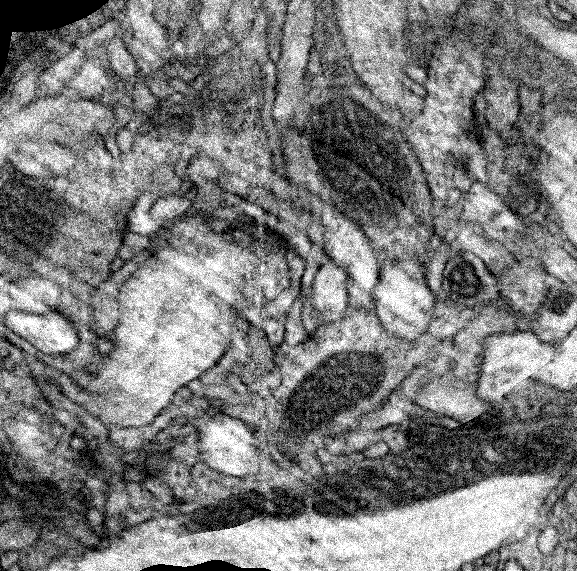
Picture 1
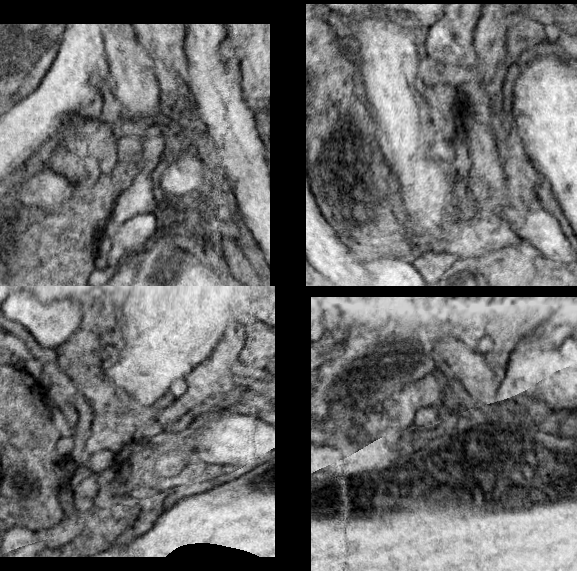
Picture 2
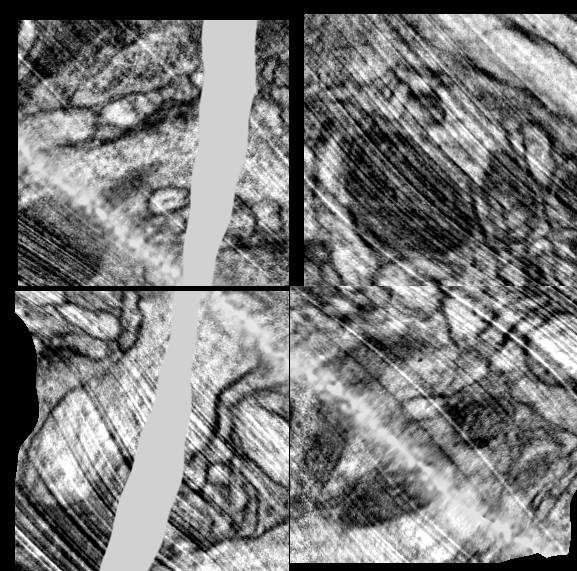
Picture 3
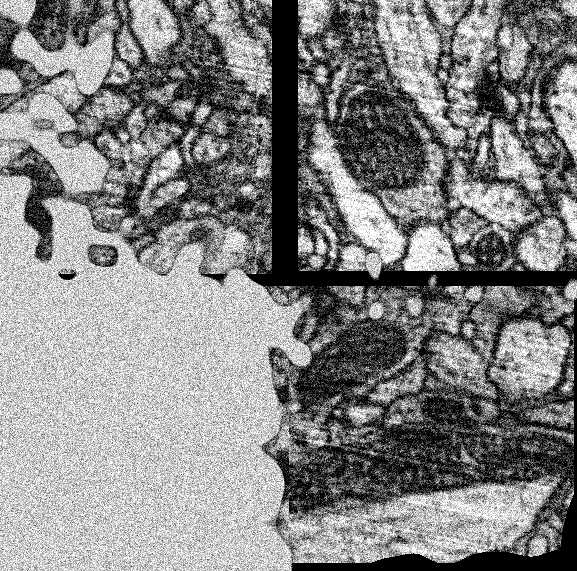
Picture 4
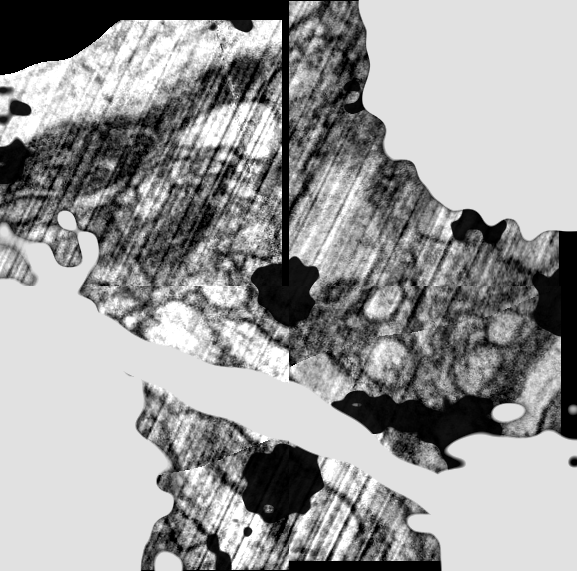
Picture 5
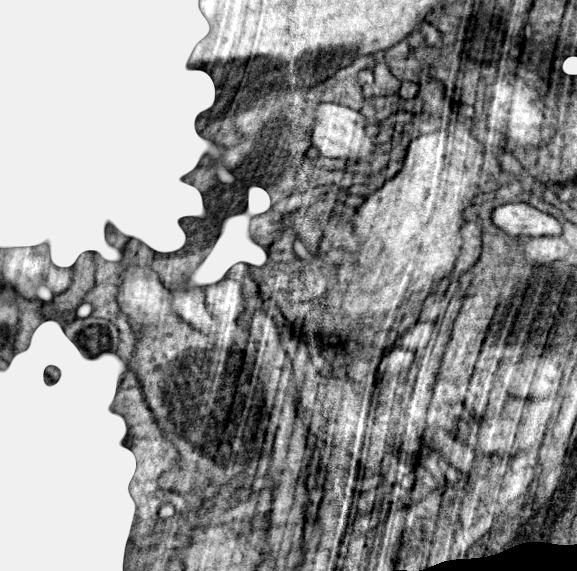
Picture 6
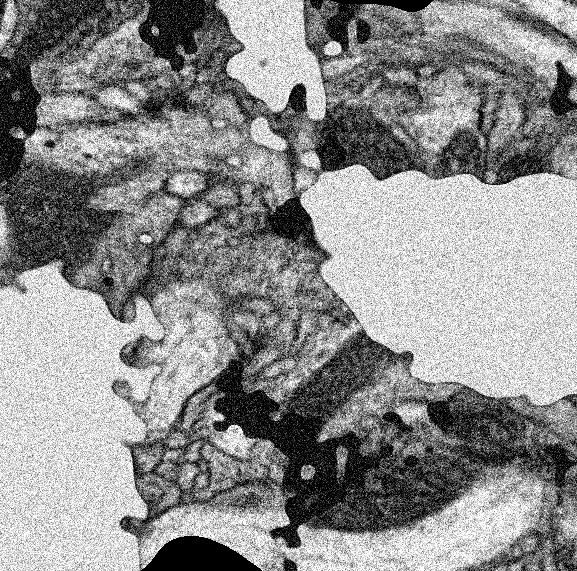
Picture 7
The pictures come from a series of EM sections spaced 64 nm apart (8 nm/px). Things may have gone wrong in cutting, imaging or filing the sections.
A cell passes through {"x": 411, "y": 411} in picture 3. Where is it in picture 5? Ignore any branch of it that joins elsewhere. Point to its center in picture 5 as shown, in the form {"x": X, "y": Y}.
{"x": 178, "y": 172}

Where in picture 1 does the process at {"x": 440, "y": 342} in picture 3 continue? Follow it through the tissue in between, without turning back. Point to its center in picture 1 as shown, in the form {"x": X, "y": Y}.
{"x": 324, "y": 388}

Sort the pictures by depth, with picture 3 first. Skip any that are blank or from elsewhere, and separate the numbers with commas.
3, 7, 6, 1, 4, 2, 5

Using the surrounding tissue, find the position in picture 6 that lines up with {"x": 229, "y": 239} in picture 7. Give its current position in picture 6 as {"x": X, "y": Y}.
{"x": 384, "y": 318}

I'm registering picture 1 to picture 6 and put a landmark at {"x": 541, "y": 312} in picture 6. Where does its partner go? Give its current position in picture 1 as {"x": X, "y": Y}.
{"x": 22, "y": 220}

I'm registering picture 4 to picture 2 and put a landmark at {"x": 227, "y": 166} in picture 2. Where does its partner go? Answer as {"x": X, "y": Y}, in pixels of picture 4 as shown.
{"x": 261, "y": 126}

